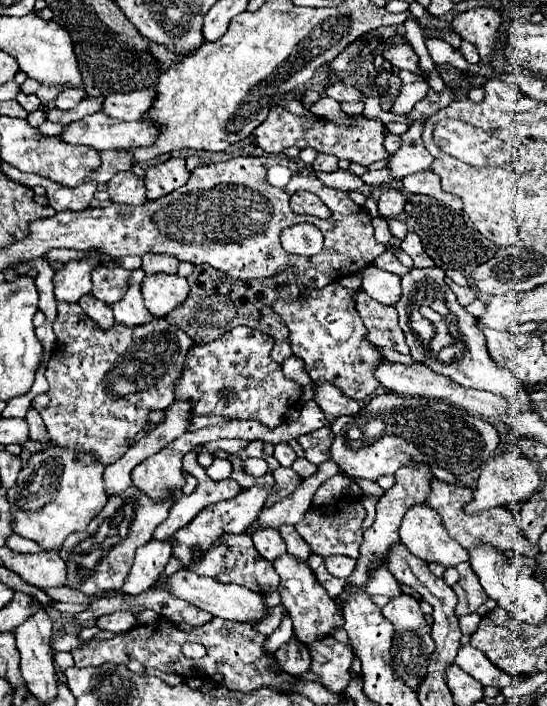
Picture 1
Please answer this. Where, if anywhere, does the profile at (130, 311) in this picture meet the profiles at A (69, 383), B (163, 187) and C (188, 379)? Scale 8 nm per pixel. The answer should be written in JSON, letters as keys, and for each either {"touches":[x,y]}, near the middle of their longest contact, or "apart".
{"A":{"touches":[135,326]},"B":"apart","C":"apart"}

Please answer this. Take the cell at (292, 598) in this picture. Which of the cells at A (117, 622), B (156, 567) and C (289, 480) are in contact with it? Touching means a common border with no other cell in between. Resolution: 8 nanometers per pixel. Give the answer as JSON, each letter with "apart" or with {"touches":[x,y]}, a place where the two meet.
{"A":"apart","B":"apart","C":"apart"}

